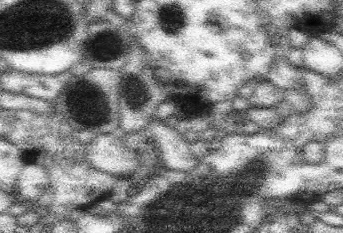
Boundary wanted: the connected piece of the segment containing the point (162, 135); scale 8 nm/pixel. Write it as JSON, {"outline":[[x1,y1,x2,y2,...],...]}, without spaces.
{"outline":[[155,119,149,122,148,137,154,142,160,155,161,168,173,171,193,170,199,159,193,155,190,143,185,136,186,128,170,127,166,120]]}

